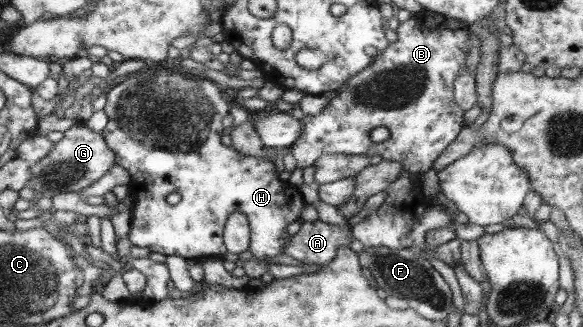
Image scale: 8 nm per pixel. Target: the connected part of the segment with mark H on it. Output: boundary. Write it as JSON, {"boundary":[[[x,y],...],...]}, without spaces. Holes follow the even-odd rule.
{"boundary":[[[176,60],[150,61],[136,73],[119,84],[109,85],[106,91],[106,106],[103,111],[109,123],[102,133],[107,147],[115,154],[115,163],[131,176],[129,192],[133,194],[134,208],[128,237],[132,245],[146,247],[150,252],[165,256],[178,255],[183,259],[198,261],[206,258],[222,258],[227,253],[223,243],[223,229],[232,213],[246,215],[250,228],[249,251],[256,260],[278,258],[286,250],[288,233],[286,227],[300,218],[304,199],[296,187],[284,183],[276,175],[276,167],[267,160],[244,156],[232,147],[212,139],[210,123],[214,115],[224,117],[228,103],[222,99],[220,89],[208,81],[196,68],[181,67]],[[171,193],[178,193],[182,200],[175,205],[166,202]]]}

